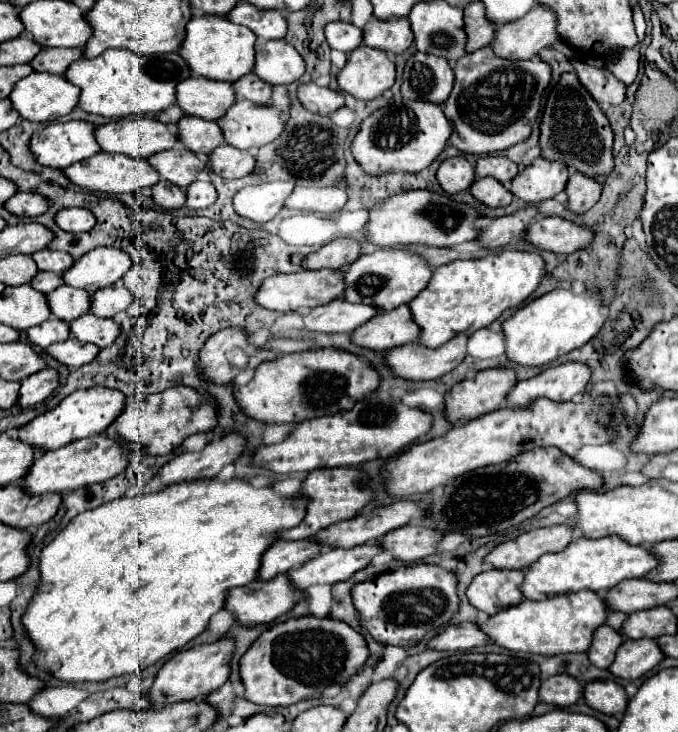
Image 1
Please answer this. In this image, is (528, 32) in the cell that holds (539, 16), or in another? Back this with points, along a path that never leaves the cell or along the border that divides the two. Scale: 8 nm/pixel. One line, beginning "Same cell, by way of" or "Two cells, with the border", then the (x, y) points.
Same cell, by way of (532, 24)

